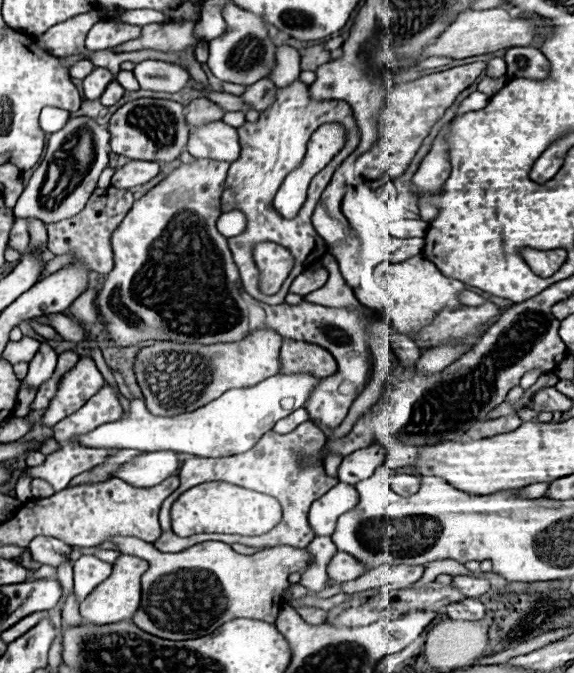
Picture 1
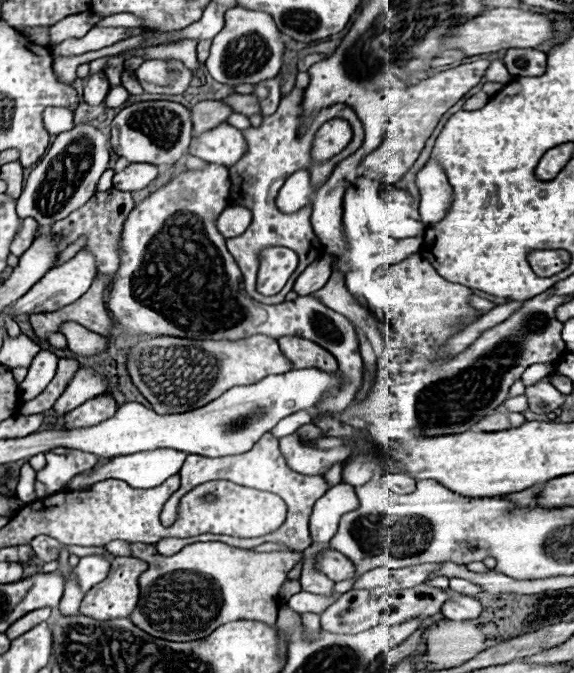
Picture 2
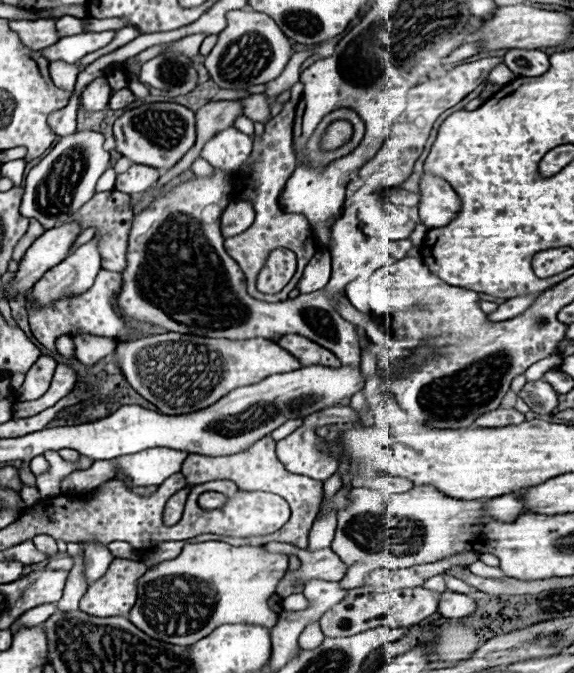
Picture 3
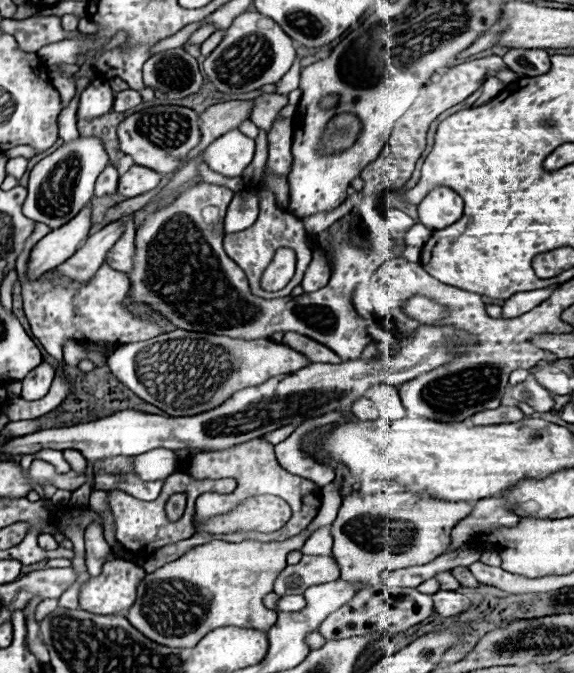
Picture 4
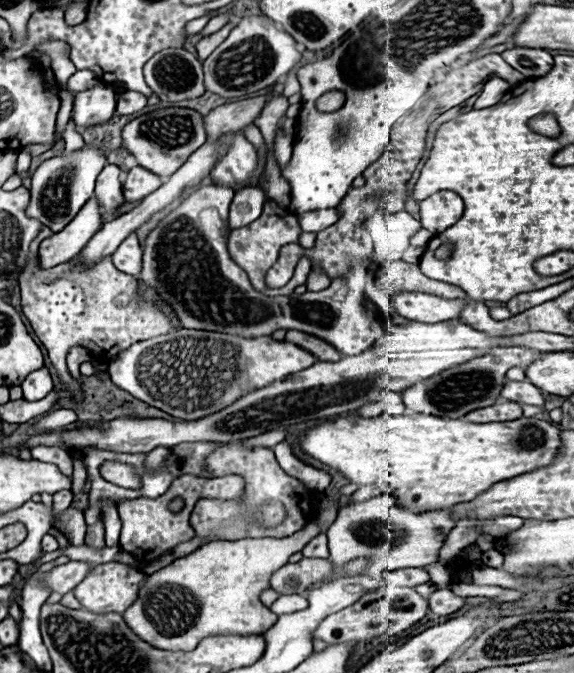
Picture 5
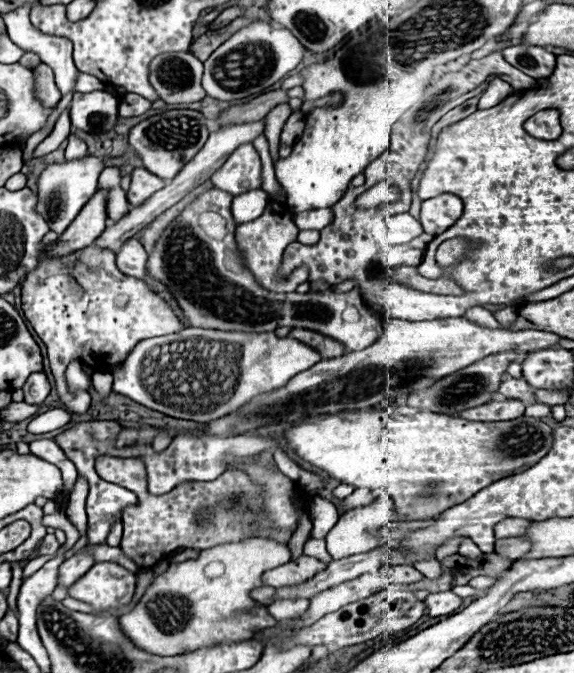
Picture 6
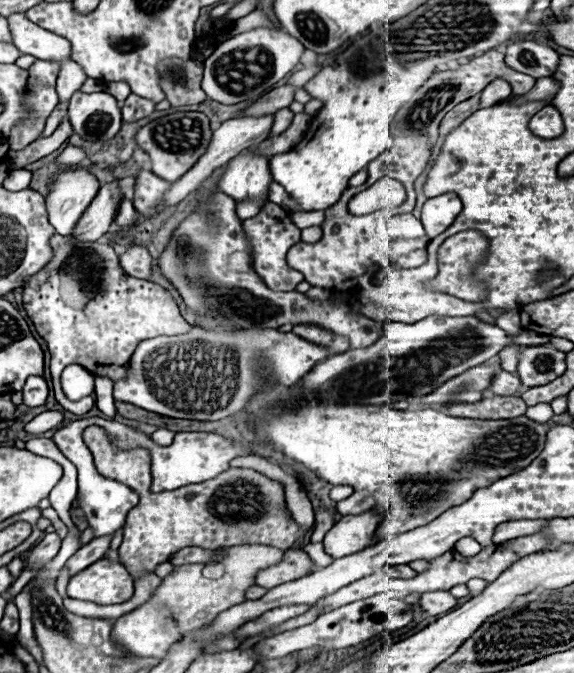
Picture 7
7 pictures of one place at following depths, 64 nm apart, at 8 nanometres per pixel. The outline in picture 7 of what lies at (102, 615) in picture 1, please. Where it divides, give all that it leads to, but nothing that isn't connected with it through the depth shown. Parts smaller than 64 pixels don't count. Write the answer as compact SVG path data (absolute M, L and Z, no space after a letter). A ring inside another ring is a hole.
M98 560L70 578L66 594L100 606L122 604L134 594L134 580L128 570L114 560Z

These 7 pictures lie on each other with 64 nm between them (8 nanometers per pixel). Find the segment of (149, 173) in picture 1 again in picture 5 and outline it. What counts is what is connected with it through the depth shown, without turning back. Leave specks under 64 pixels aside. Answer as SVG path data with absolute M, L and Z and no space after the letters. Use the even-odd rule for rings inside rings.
M136 166L136 168L132 168L132 170L128 172L126 184L122 186L124 198L126 198L126 202L138 202L138 200L146 198L148 194L152 194L156 188L160 188L162 182L164 182L164 180L162 180L160 176L148 172L146 168Z

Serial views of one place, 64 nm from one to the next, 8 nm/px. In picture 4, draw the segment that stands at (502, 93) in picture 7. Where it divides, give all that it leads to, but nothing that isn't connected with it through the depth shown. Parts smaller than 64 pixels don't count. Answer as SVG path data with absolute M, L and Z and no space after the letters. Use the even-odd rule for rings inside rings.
M488 78L488 80L484 82L484 86L482 86L482 93L474 103L473 107L478 108L478 106L488 104L488 102L490 102L490 100L494 100L494 98L504 90L504 88L506 88L506 84L504 84L504 82L500 82L498 78Z

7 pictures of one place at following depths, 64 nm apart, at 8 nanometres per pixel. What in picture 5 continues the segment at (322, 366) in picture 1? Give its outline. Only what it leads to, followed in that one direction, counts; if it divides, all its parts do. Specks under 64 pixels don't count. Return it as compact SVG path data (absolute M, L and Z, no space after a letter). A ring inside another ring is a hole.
M288 330L286 342L298 344L300 348L312 352L318 360L324 360L324 362L340 360L340 352L332 344L328 344L326 340L320 340L316 336L310 336L310 334L304 334L304 332L296 332L296 330Z

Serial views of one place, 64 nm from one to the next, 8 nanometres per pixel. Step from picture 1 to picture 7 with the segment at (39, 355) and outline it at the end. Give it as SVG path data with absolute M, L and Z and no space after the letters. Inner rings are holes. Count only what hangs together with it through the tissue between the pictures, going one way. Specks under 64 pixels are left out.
M30 376L22 388L22 398L24 398L24 404L30 406L30 408L36 408L36 406L42 406L48 398L48 384L42 376Z

